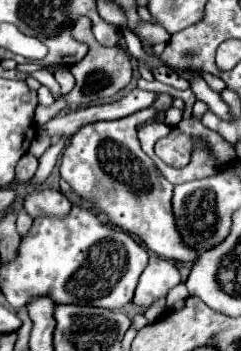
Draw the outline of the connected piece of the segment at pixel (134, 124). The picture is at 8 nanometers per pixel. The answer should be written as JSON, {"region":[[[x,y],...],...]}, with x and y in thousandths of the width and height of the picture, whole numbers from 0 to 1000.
{"region":[[[618,305],[515,339],[349,356],[266,419],[249,499],[340,567],[373,573],[398,601],[423,601],[465,641],[573,675],[631,721],[714,744],[813,744],[822,721],[772,704],[730,658],[705,578],[722,527],[672,504],[639,459],[589,430],[564,385],[573,356],[639,339],[647,322]]]}

